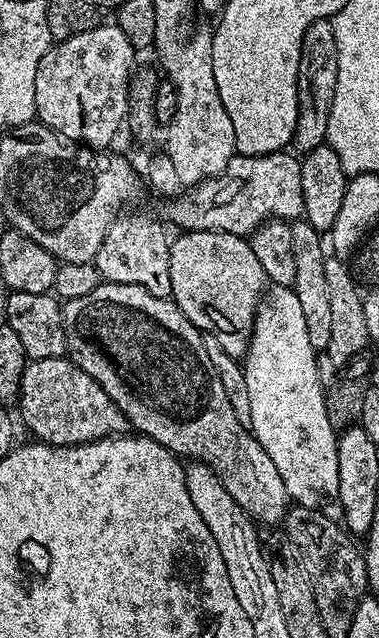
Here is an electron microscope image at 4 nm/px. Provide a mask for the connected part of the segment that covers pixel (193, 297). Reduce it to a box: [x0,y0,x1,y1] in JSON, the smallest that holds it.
[169,231,265,359]

